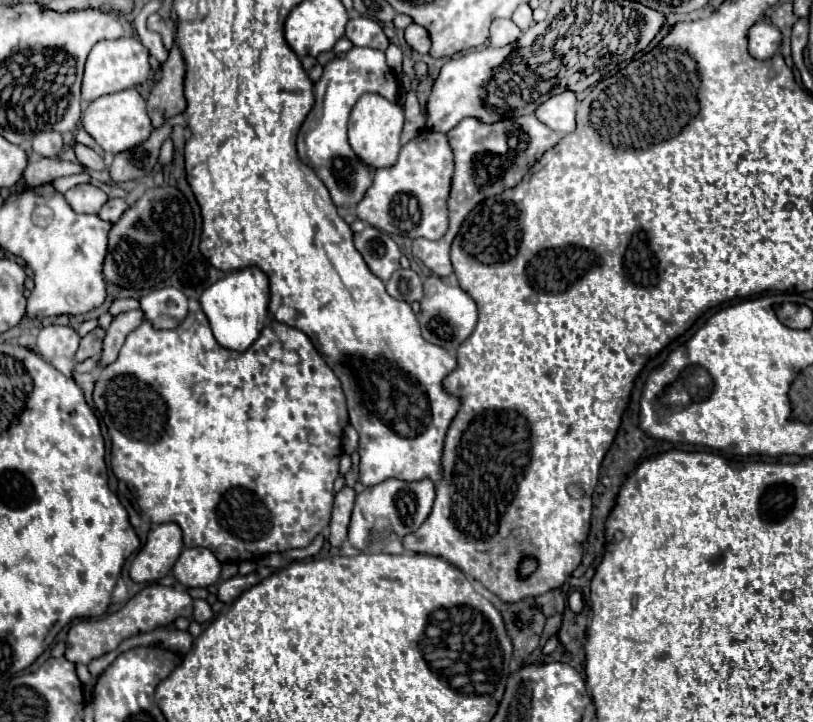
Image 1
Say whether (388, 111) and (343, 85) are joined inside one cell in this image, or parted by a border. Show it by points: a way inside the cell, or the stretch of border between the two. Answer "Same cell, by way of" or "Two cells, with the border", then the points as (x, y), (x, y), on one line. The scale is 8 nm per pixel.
Two cells, with the border (362, 159), (352, 150), (347, 133), (350, 114), (354, 104), (366, 92), (377, 92), (391, 101), (399, 100)

